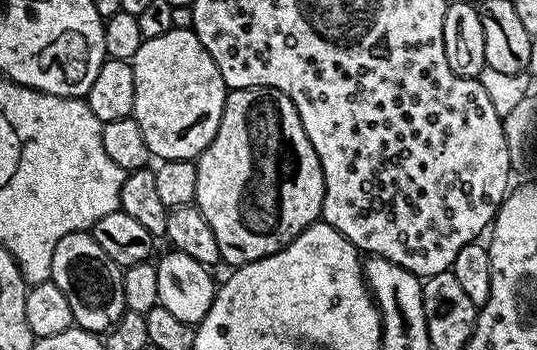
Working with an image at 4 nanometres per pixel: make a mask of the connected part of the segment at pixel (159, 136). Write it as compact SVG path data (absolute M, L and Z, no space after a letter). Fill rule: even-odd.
M174 29L167 33L163 33L163 37L142 39L141 44L139 45L139 53L135 53L135 57L131 62L133 64L133 72L135 73L135 105L133 106L133 114L131 118L137 122L139 129L143 129L143 141L147 141L147 149L149 150L150 156L156 157L161 161L166 159L196 160L197 156L203 154L207 149L207 145L211 145L211 141L219 129L219 121L223 117L225 97L227 94L227 88L223 81L223 77L219 73L215 61L211 61L211 53L207 53L207 49L203 49L199 37L191 29L187 31Z

